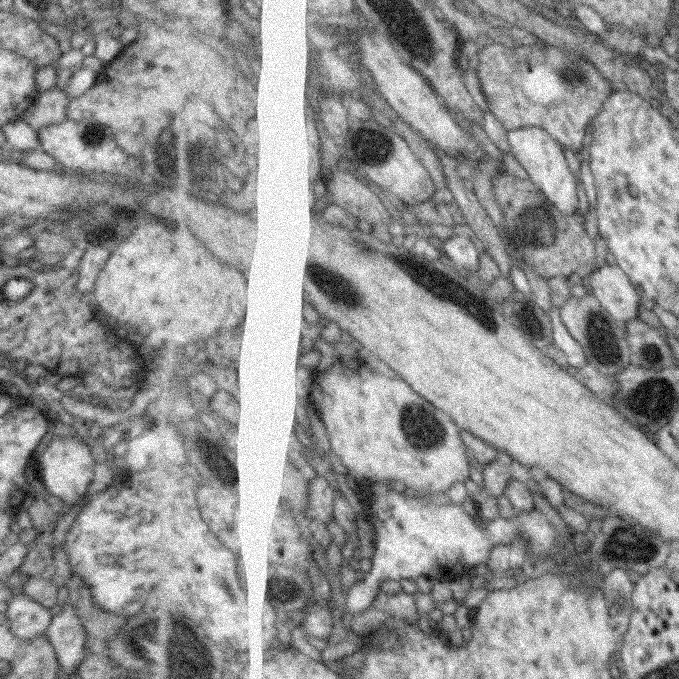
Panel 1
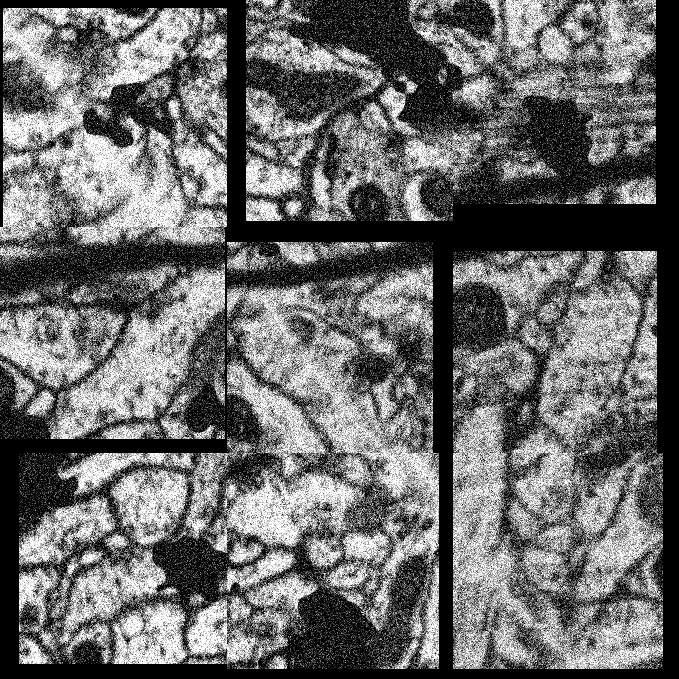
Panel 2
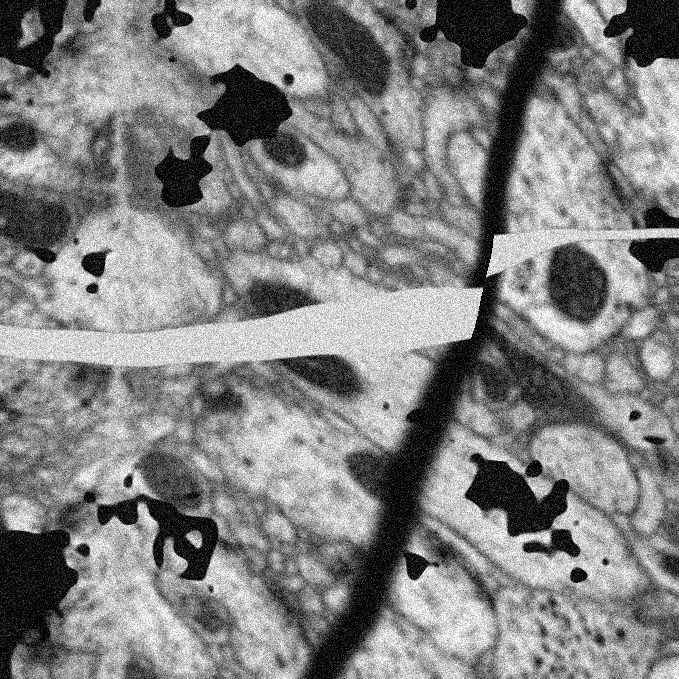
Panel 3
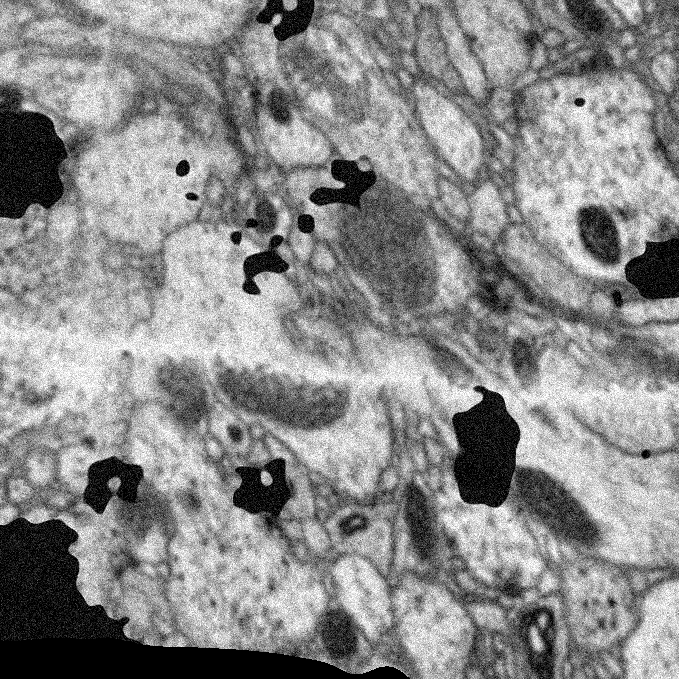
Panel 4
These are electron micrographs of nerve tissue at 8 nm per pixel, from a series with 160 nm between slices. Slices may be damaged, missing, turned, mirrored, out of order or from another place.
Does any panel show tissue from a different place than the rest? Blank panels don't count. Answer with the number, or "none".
2

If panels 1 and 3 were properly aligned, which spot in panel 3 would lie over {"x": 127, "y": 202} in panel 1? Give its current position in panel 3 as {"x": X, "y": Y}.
{"x": 57, "y": 208}

